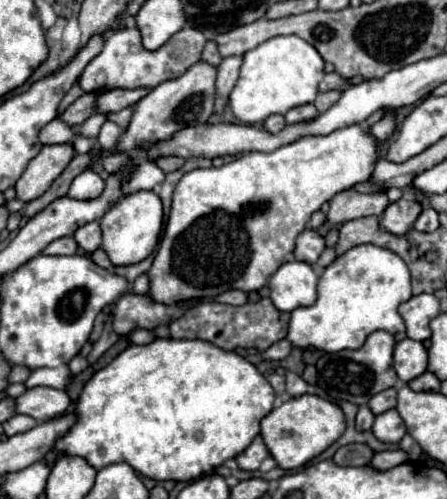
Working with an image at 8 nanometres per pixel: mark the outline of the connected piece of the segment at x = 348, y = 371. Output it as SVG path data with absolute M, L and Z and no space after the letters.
M376 330L372 332L364 346L358 350L342 350L336 354L322 354L316 362L318 370L318 386L326 390L326 394L334 400L348 400L358 406L366 406L370 396L388 390L396 384L396 372L392 368L392 352L394 352L396 340L390 332Z

